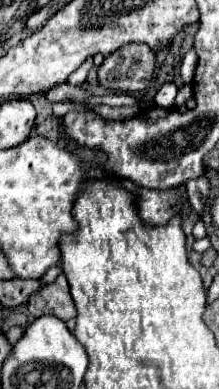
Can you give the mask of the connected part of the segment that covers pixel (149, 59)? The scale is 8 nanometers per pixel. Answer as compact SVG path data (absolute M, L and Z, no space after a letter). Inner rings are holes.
M129 43L105 57L99 67L99 83L115 91L143 91L155 77L157 53L145 43Z

